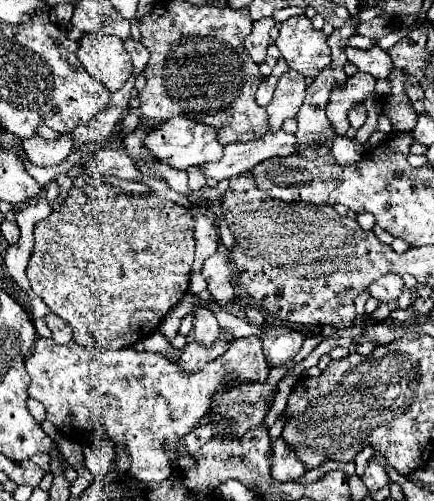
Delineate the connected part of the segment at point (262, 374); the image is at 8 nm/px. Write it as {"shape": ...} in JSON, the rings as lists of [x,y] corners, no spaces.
{"shape":[[[256,335],[242,337],[232,341],[230,349],[208,363],[202,371],[194,375],[186,375],[178,363],[164,359],[160,353],[138,353],[134,349],[118,349],[118,351],[94,351],[82,349],[74,341],[68,345],[58,345],[54,339],[38,339],[32,355],[26,359],[26,371],[32,379],[28,387],[28,395],[38,399],[46,407],[46,419],[58,427],[60,433],[70,435],[70,427],[77,432],[84,432],[88,443],[112,441],[116,447],[126,445],[132,455],[130,475],[138,481],[162,483],[172,475],[170,461],[166,457],[168,449],[178,449],[178,441],[198,427],[198,421],[210,409],[210,395],[214,391],[232,387],[234,375],[246,381],[266,381],[270,373],[270,365],[262,353],[262,341]]]}

